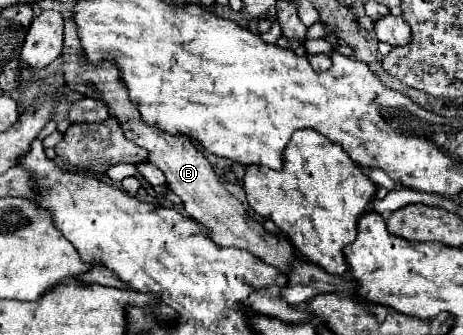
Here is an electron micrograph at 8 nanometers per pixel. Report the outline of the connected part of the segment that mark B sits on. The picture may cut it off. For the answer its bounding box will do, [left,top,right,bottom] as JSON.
[62,18,294,274]

